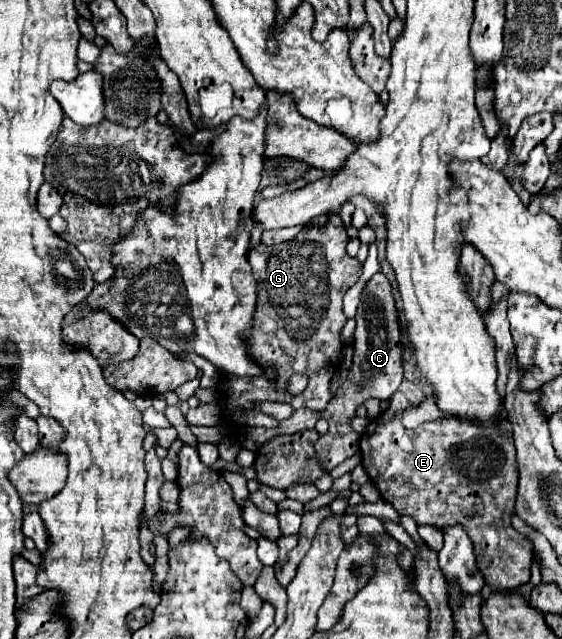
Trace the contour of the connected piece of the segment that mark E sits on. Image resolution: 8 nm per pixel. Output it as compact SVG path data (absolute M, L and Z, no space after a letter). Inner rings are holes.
M403 380L403 384L399 386L399 392L395 392L395 396L391 396L391 400L387 402L387 410L381 412L375 420L369 422L367 430L363 432L361 436L361 458L363 458L363 468L367 470L371 482L375 482L375 486L379 488L383 500L391 502L395 506L395 510L401 514L401 516L411 516L419 526L423 524L429 524L429 526L435 526L437 530L443 530L443 528L449 528L451 524L461 524L463 530L467 532L467 536L471 538L473 546L475 546L475 556L477 556L477 566L481 570L481 574L485 576L485 582L489 586L493 586L493 590L513 590L525 582L529 582L531 574L529 574L529 568L531 568L531 558L533 558L533 552L531 552L531 540L527 540L523 534L519 534L513 524L511 524L511 516L515 512L515 494L517 494L517 462L515 462L515 446L513 446L513 440L511 440L511 424L507 420L501 422L501 428L507 432L505 436L501 436L497 430L493 428L485 428L485 426L475 426L475 424L467 424L463 420L457 420L457 418L439 418L439 420L431 420L431 422L425 422L421 424L419 428L415 430L407 430L403 428L401 424L401 418L403 418L403 412L407 408L417 408L419 404L423 402L423 392L409 380Z

